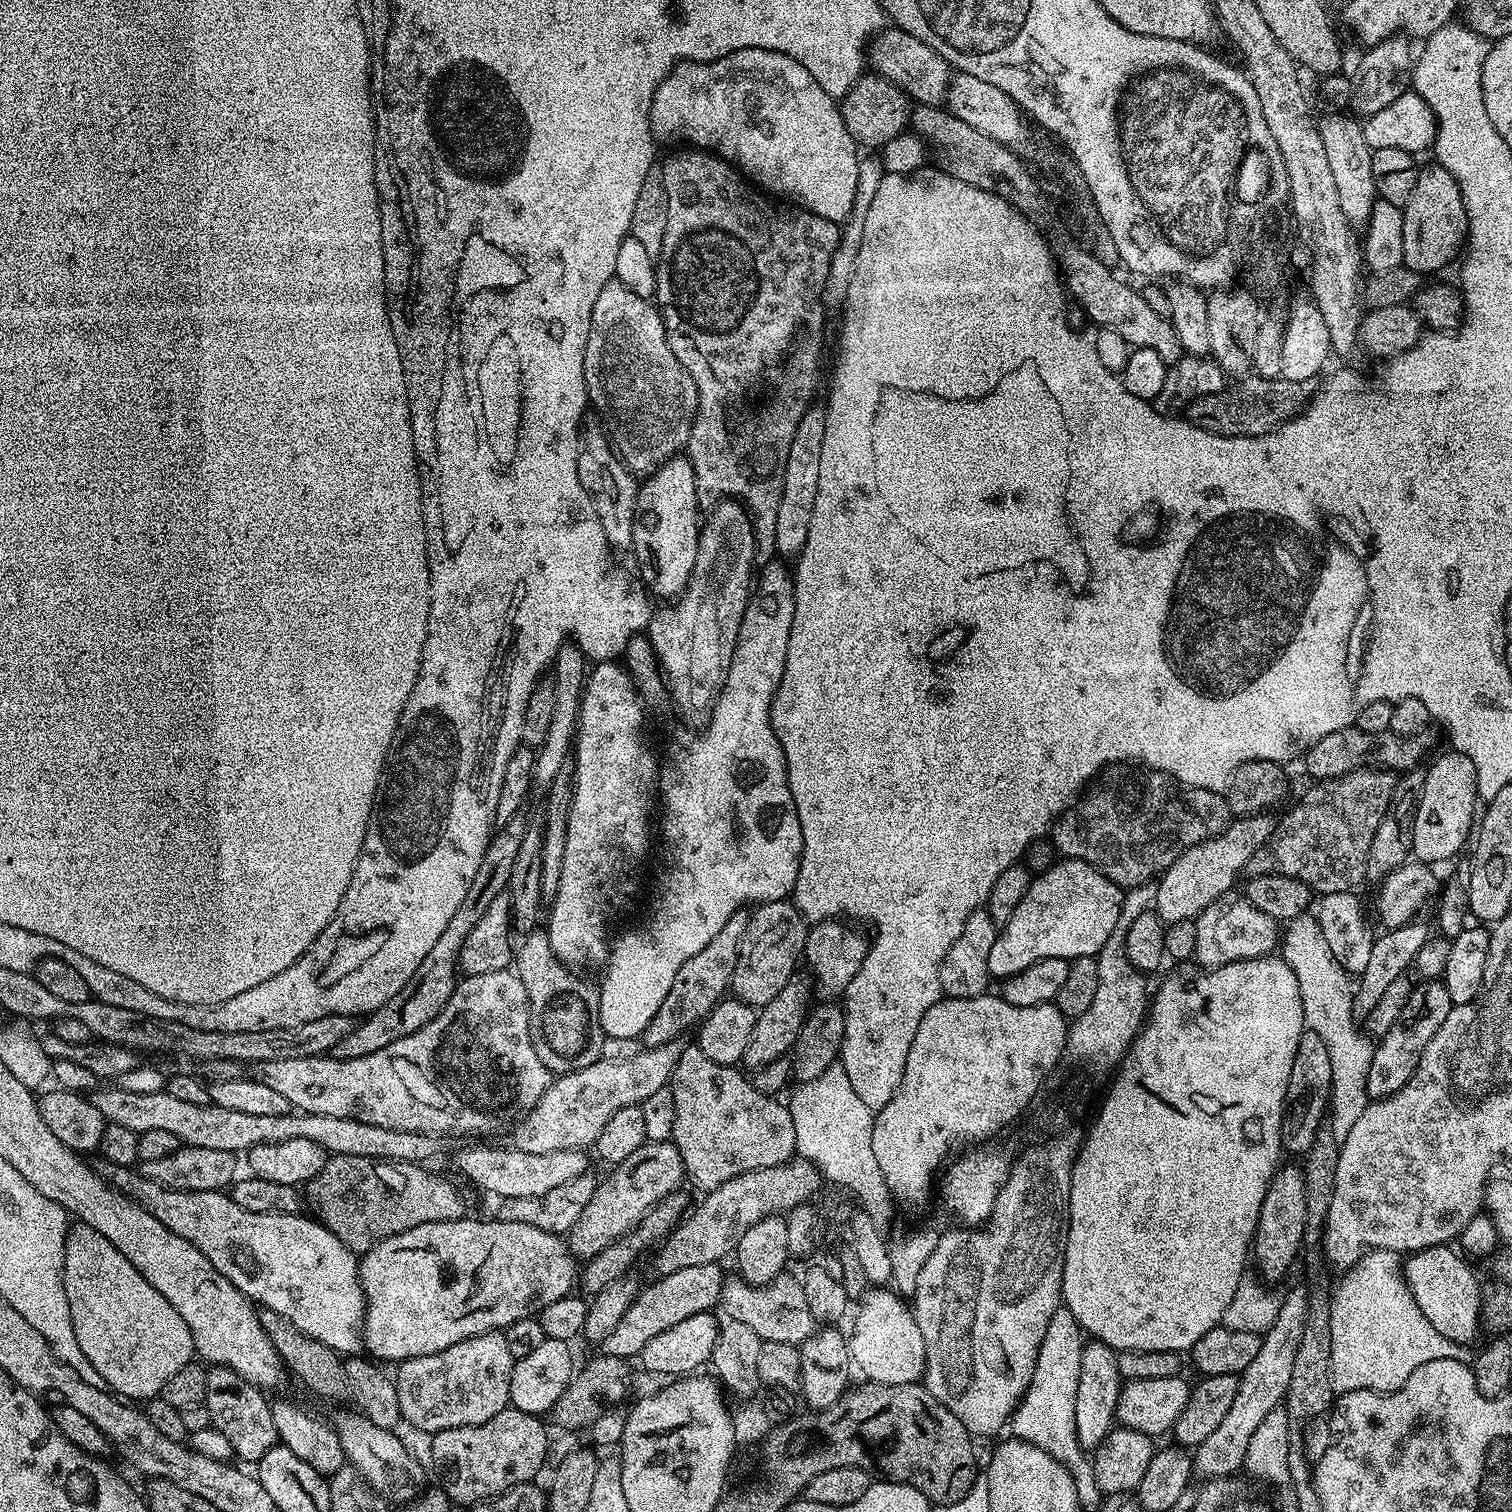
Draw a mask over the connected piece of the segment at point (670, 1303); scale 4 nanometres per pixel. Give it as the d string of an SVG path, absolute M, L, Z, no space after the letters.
M720 1264L686 1266L686 1270L674 1270L674 1274L666 1274L653 1279L653 1284L648 1284L645 1288L643 1285L632 1299L632 1304L626 1310L626 1314L622 1314L622 1318L618 1318L618 1326L614 1326L614 1330L610 1330L610 1334L605 1338L602 1345L603 1351L607 1355L621 1358L639 1357L642 1346L646 1346L646 1342L652 1341L658 1334L670 1330L670 1326L678 1326L678 1322L683 1322L685 1318L691 1318L694 1314L712 1312L720 1304L722 1286L726 1279L725 1273L720 1273L720 1270L722 1270Z

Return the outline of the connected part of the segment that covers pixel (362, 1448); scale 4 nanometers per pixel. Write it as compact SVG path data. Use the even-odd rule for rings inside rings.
M344 1412L334 1420L347 1463L359 1468L381 1496L392 1502L407 1501L417 1491L416 1472L412 1469L412 1456L407 1446L396 1437L393 1429L374 1426L374 1422L367 1420L364 1415L352 1412Z

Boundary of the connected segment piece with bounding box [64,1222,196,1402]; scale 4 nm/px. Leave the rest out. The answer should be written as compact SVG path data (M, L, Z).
M76 1222L68 1229L64 1247L64 1285L66 1302L70 1302L70 1318L74 1322L74 1338L82 1346L82 1354L102 1374L105 1385L115 1395L128 1402L147 1402L159 1397L166 1382L186 1365L193 1363L196 1344L190 1334L190 1326L182 1322L182 1314L138 1274L138 1270L98 1230Z

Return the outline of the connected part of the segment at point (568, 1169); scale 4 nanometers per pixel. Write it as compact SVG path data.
M476 1144L473 1148L464 1148L452 1156L452 1164L473 1184L484 1192L493 1192L504 1200L514 1198L538 1198L550 1194L554 1186L568 1184L589 1171L587 1151L558 1150L550 1154L530 1154L515 1146L509 1148L491 1148L488 1144Z

